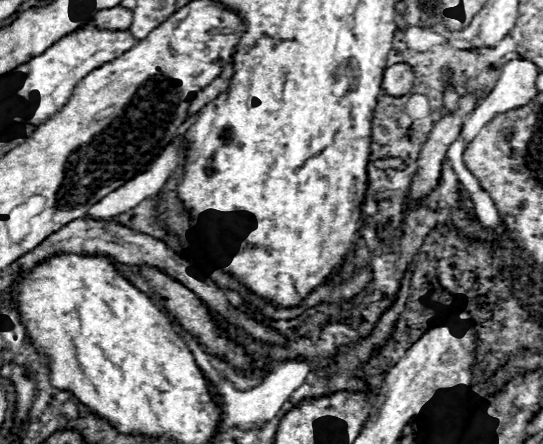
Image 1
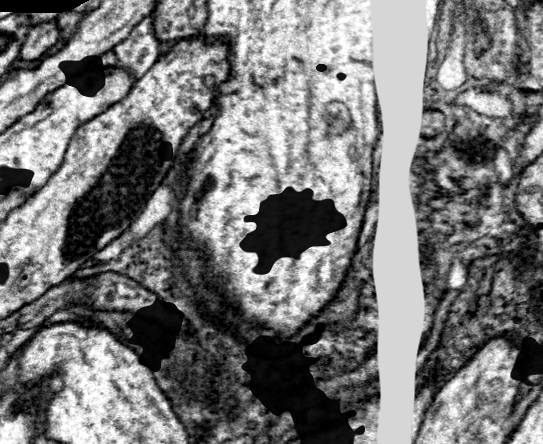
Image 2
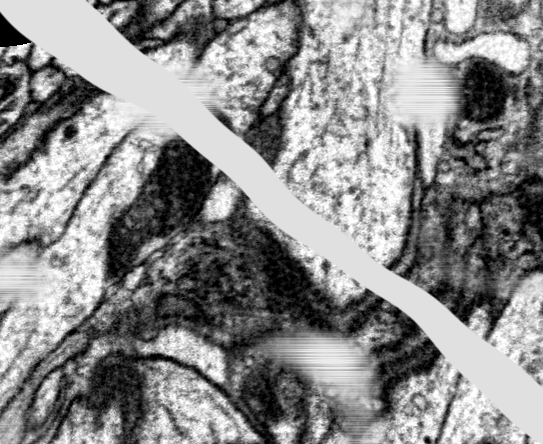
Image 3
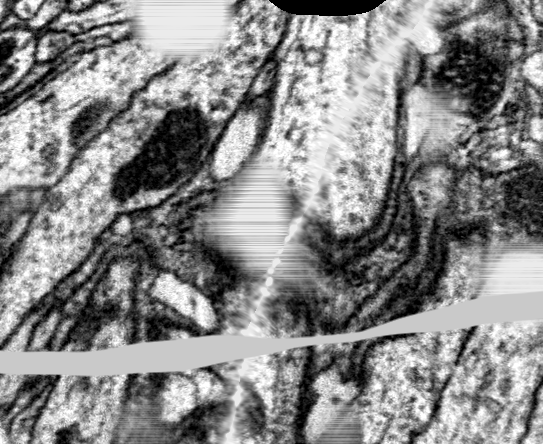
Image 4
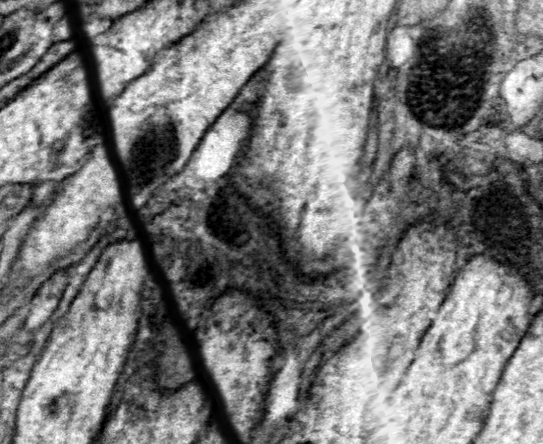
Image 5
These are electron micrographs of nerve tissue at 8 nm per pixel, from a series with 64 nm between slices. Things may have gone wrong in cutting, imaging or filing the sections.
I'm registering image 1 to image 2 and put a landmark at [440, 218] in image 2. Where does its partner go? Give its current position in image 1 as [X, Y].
[399, 172]

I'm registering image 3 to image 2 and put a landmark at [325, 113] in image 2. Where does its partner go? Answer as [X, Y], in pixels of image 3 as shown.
[379, 77]

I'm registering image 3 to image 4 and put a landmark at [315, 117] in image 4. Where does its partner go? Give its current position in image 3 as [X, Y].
[337, 125]

